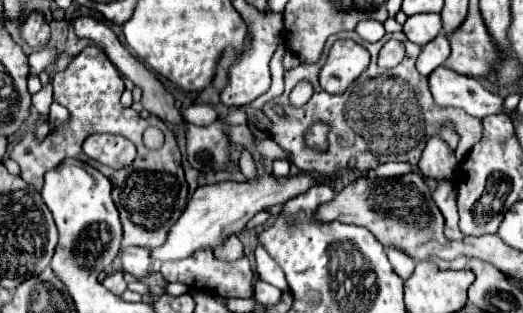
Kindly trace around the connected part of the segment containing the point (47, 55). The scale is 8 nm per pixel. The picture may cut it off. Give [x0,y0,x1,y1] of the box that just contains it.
[29,47,57,75]

